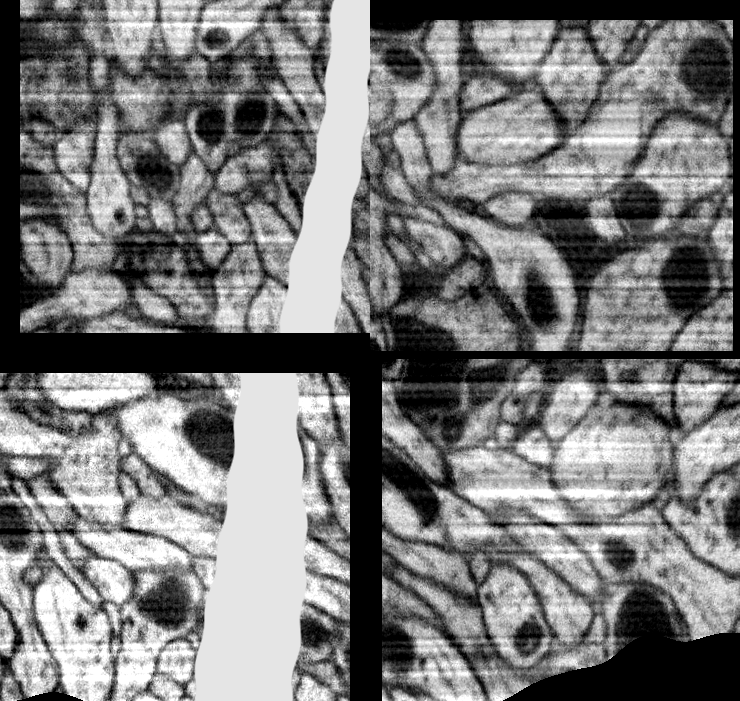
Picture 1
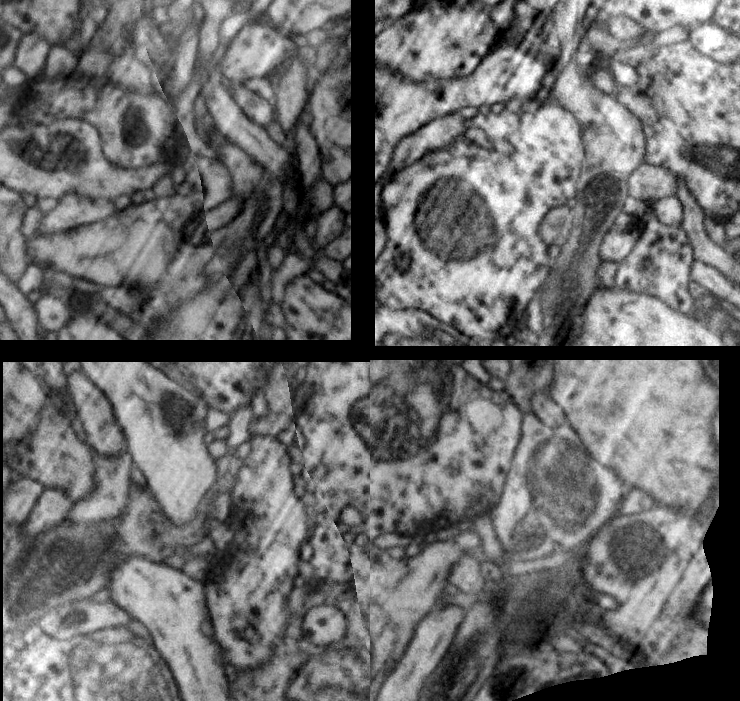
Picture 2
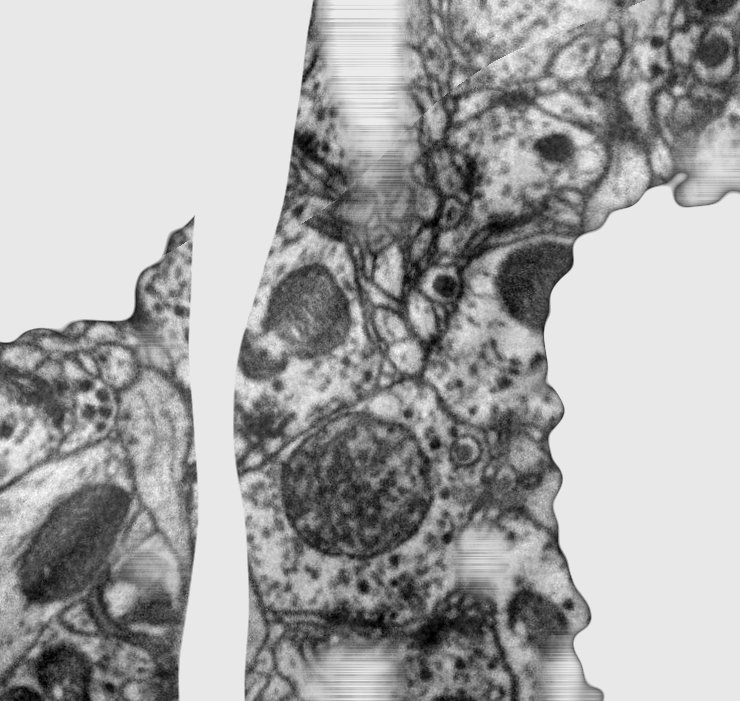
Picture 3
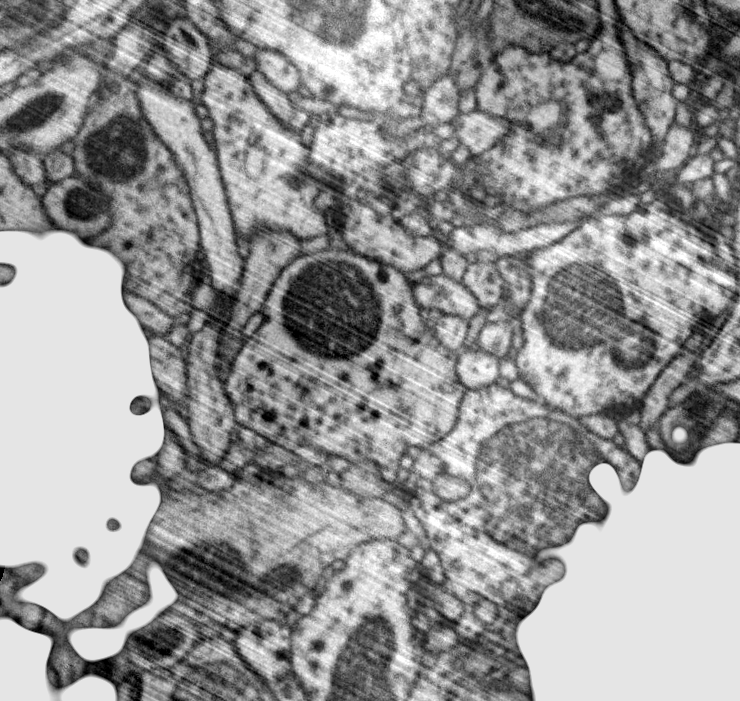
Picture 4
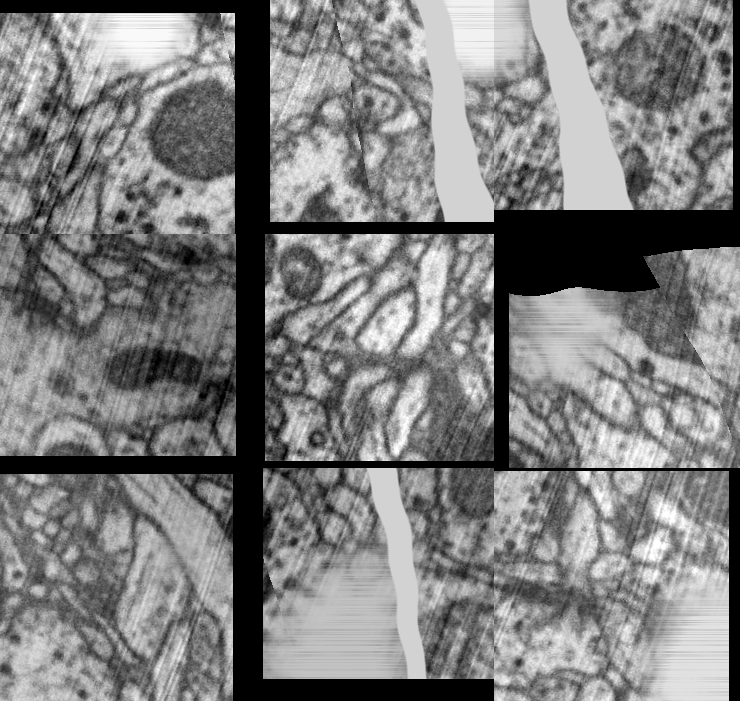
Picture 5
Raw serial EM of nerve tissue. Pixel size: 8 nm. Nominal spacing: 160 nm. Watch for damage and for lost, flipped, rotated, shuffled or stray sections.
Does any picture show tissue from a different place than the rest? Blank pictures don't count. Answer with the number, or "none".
1

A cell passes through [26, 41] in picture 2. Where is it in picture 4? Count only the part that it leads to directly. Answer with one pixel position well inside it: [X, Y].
[182, 43]

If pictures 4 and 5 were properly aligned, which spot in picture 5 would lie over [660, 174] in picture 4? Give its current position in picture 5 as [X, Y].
[18, 593]

